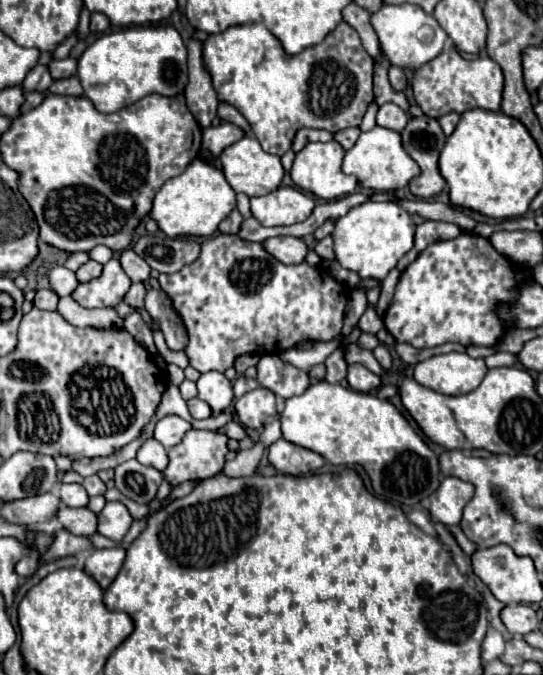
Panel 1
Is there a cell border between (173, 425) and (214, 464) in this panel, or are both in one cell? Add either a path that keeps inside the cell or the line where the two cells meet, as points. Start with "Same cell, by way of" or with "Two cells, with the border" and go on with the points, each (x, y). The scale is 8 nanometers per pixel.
Two cells, with the border (167, 450), (170, 447), (173, 447), (174, 445), (180, 443), (180, 441), (182, 441), (182, 439), (184, 438), (184, 435), (190, 429), (193, 428)

